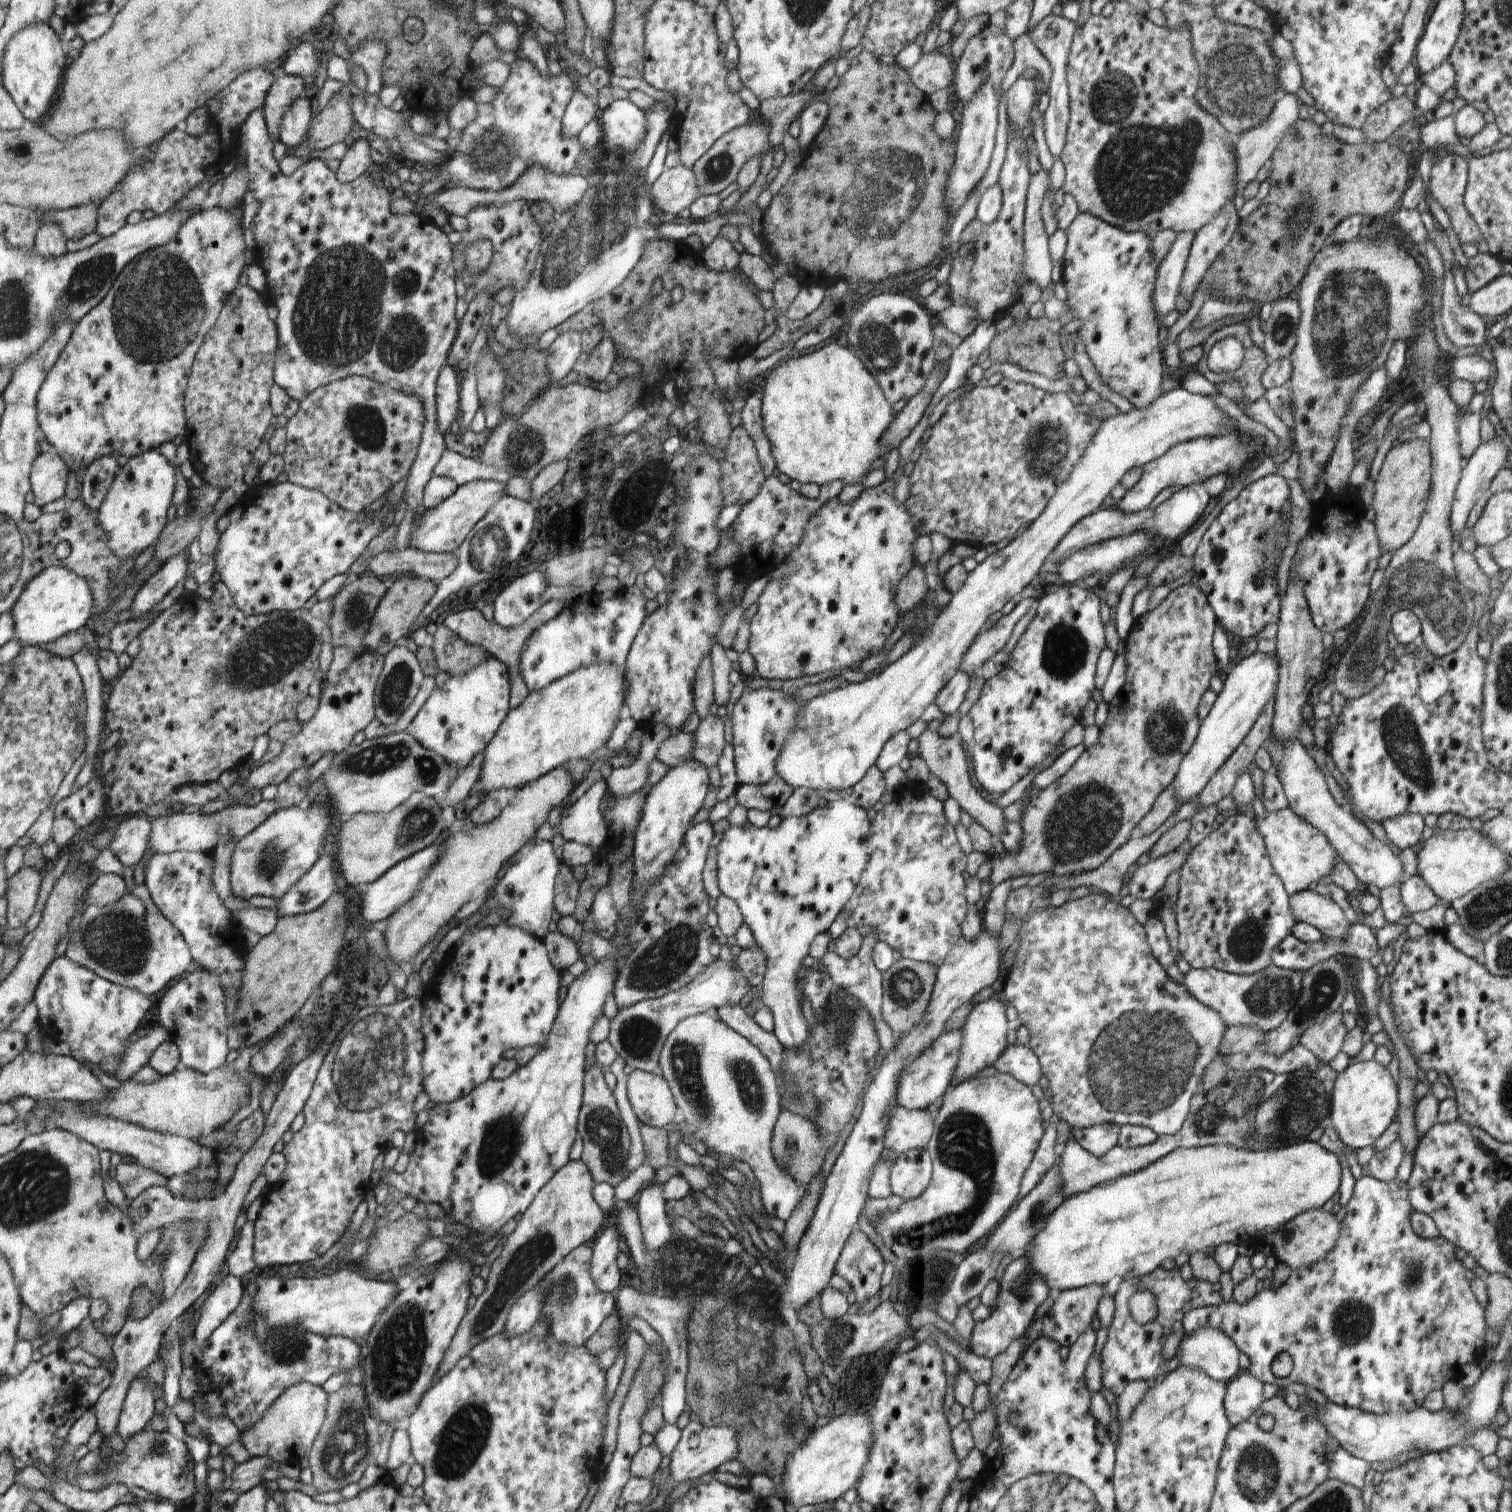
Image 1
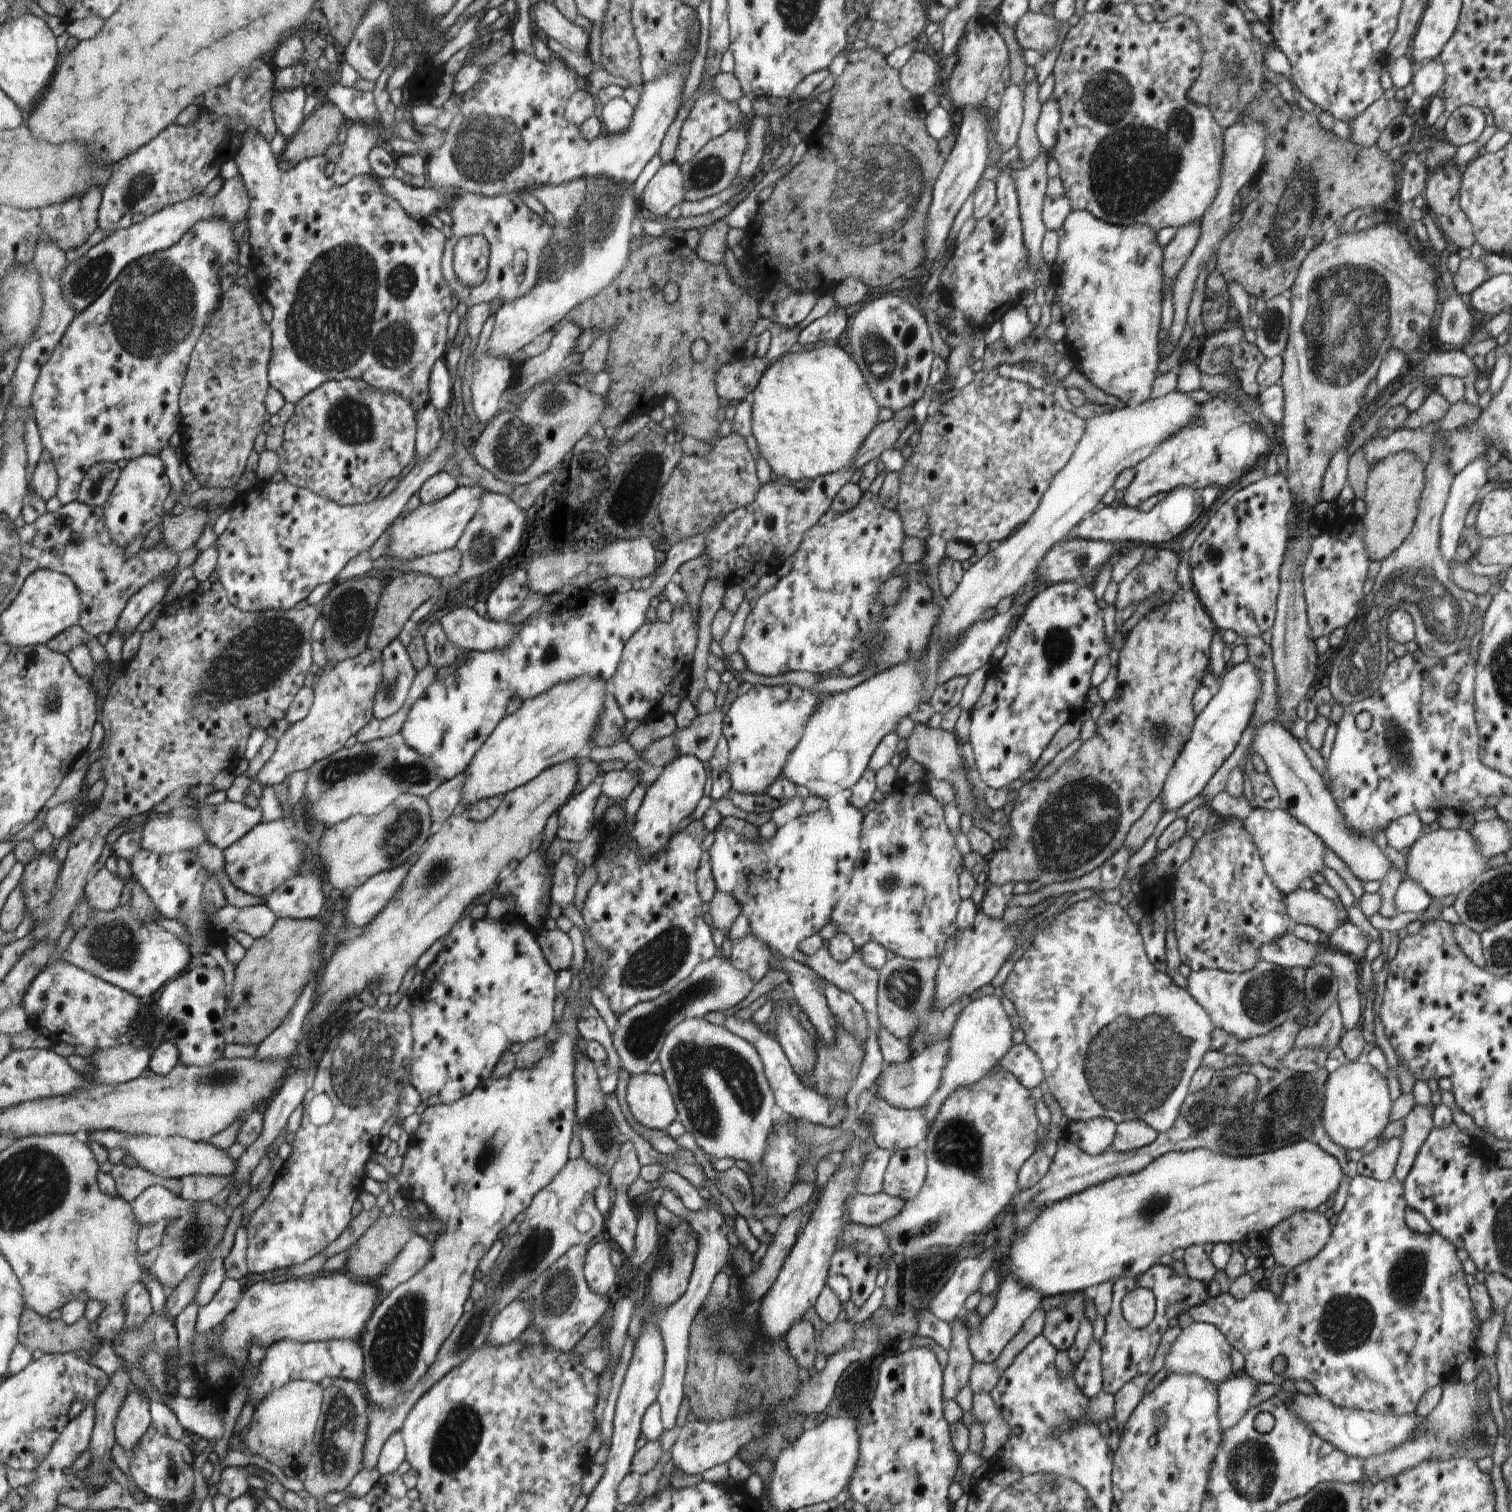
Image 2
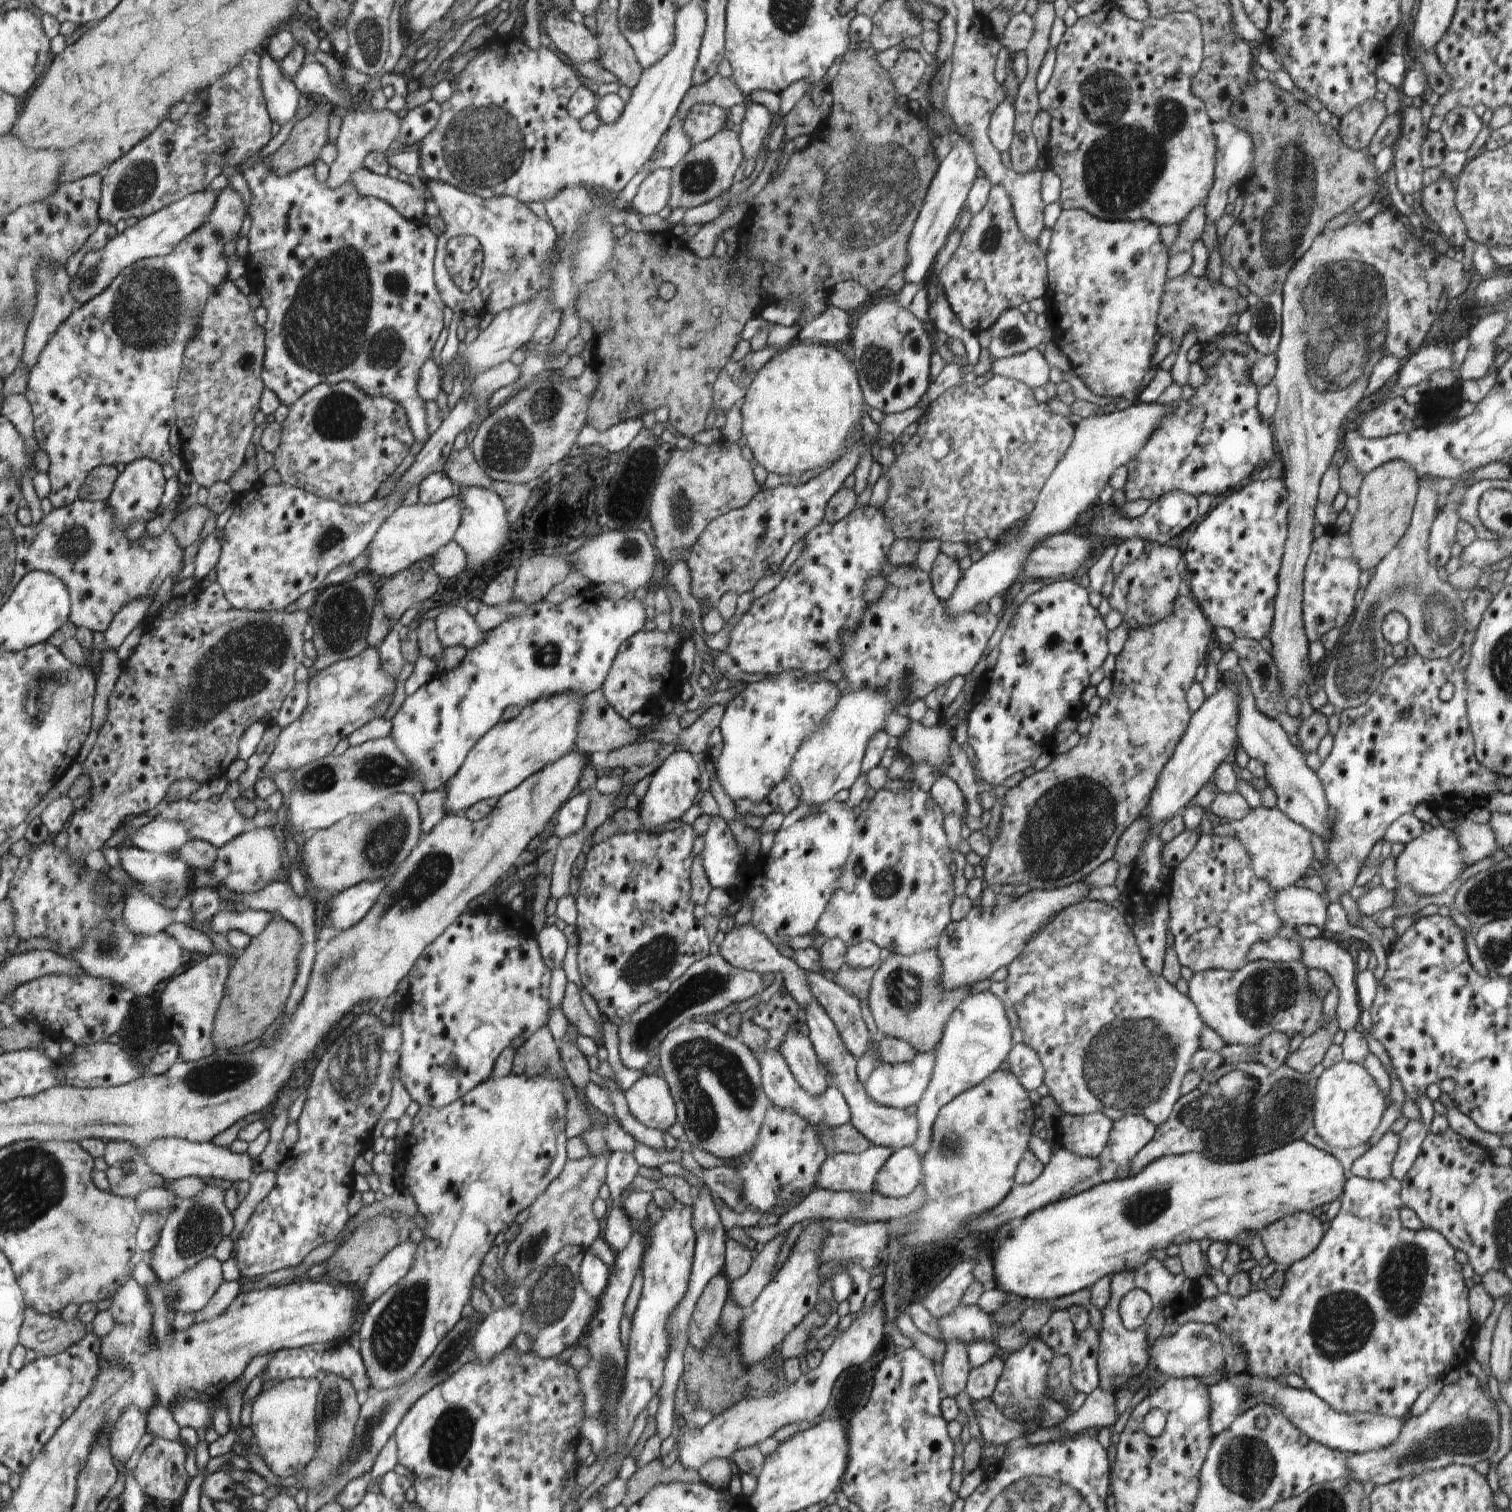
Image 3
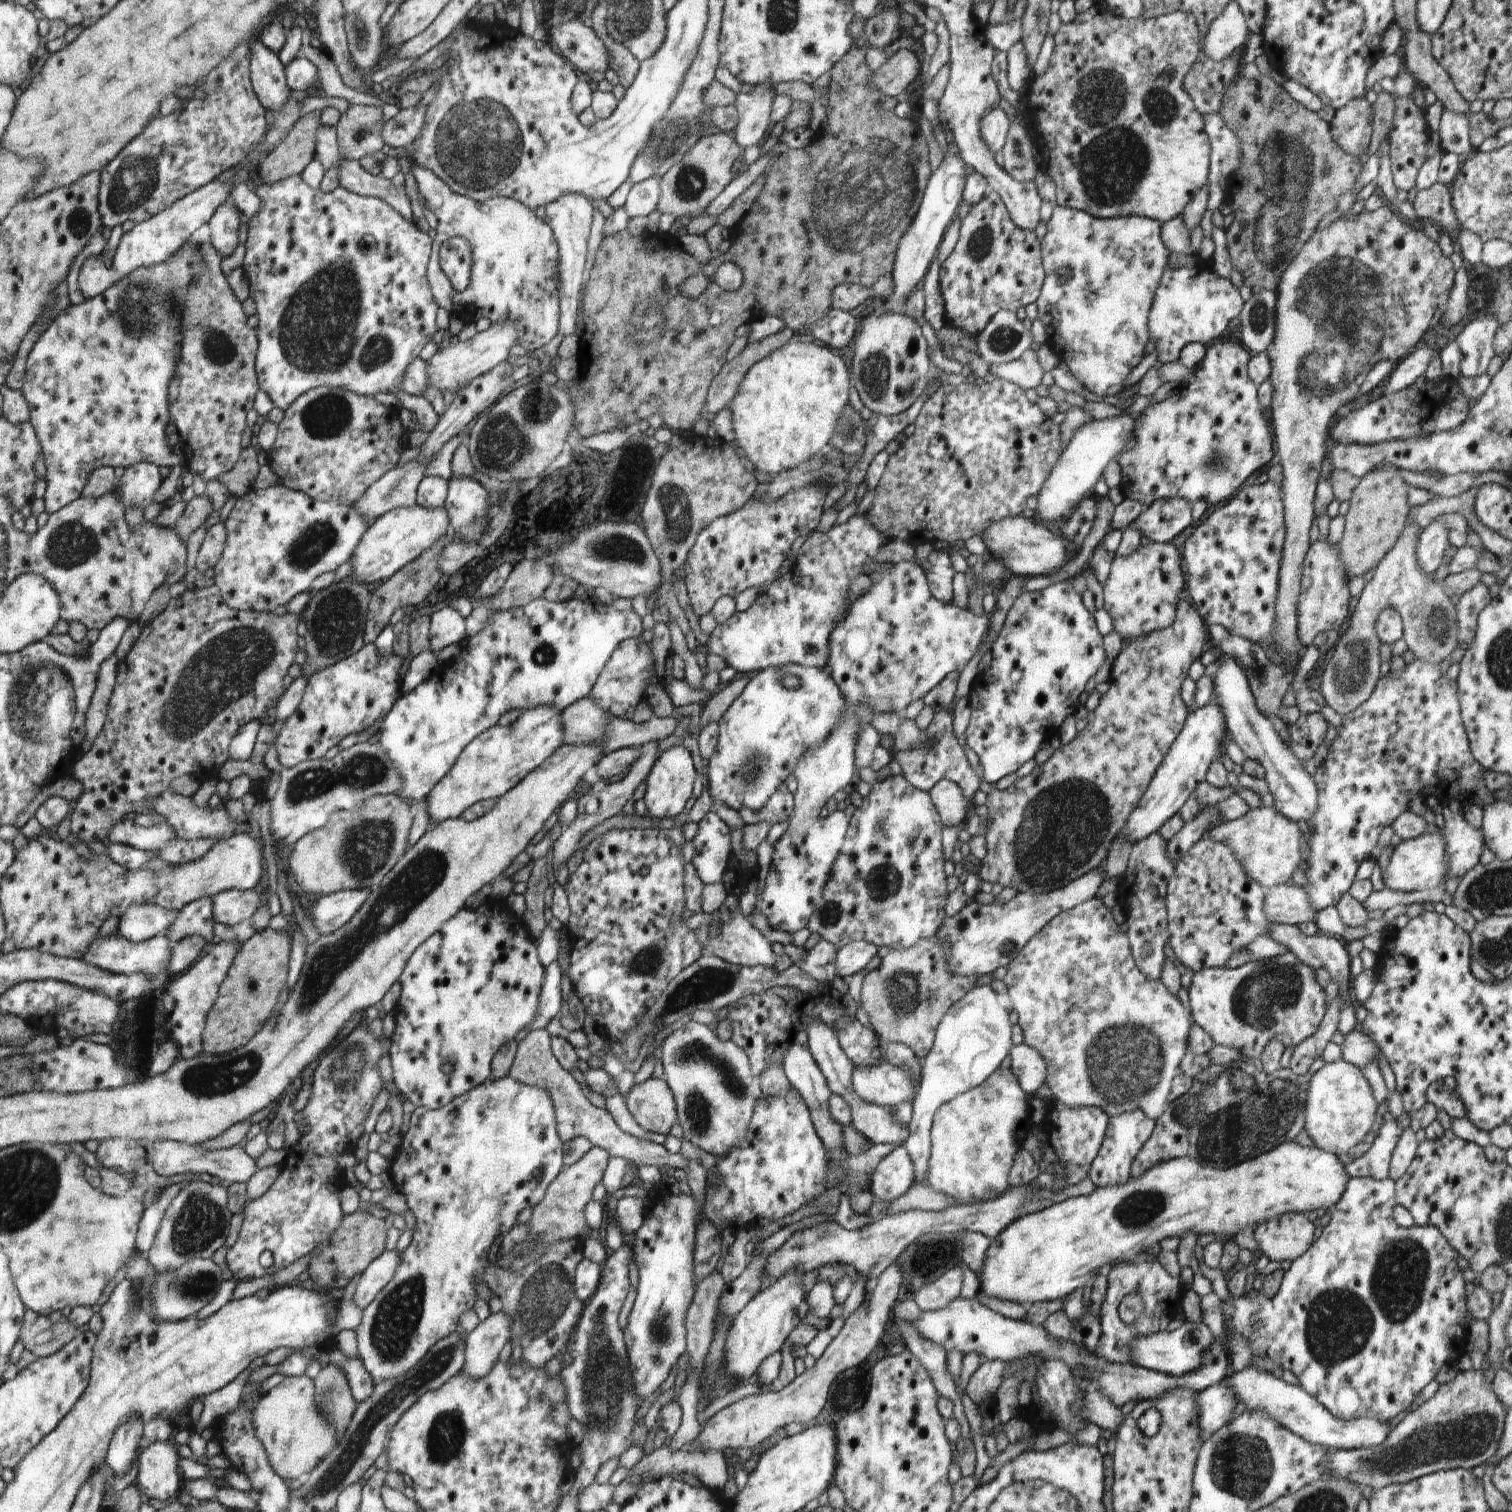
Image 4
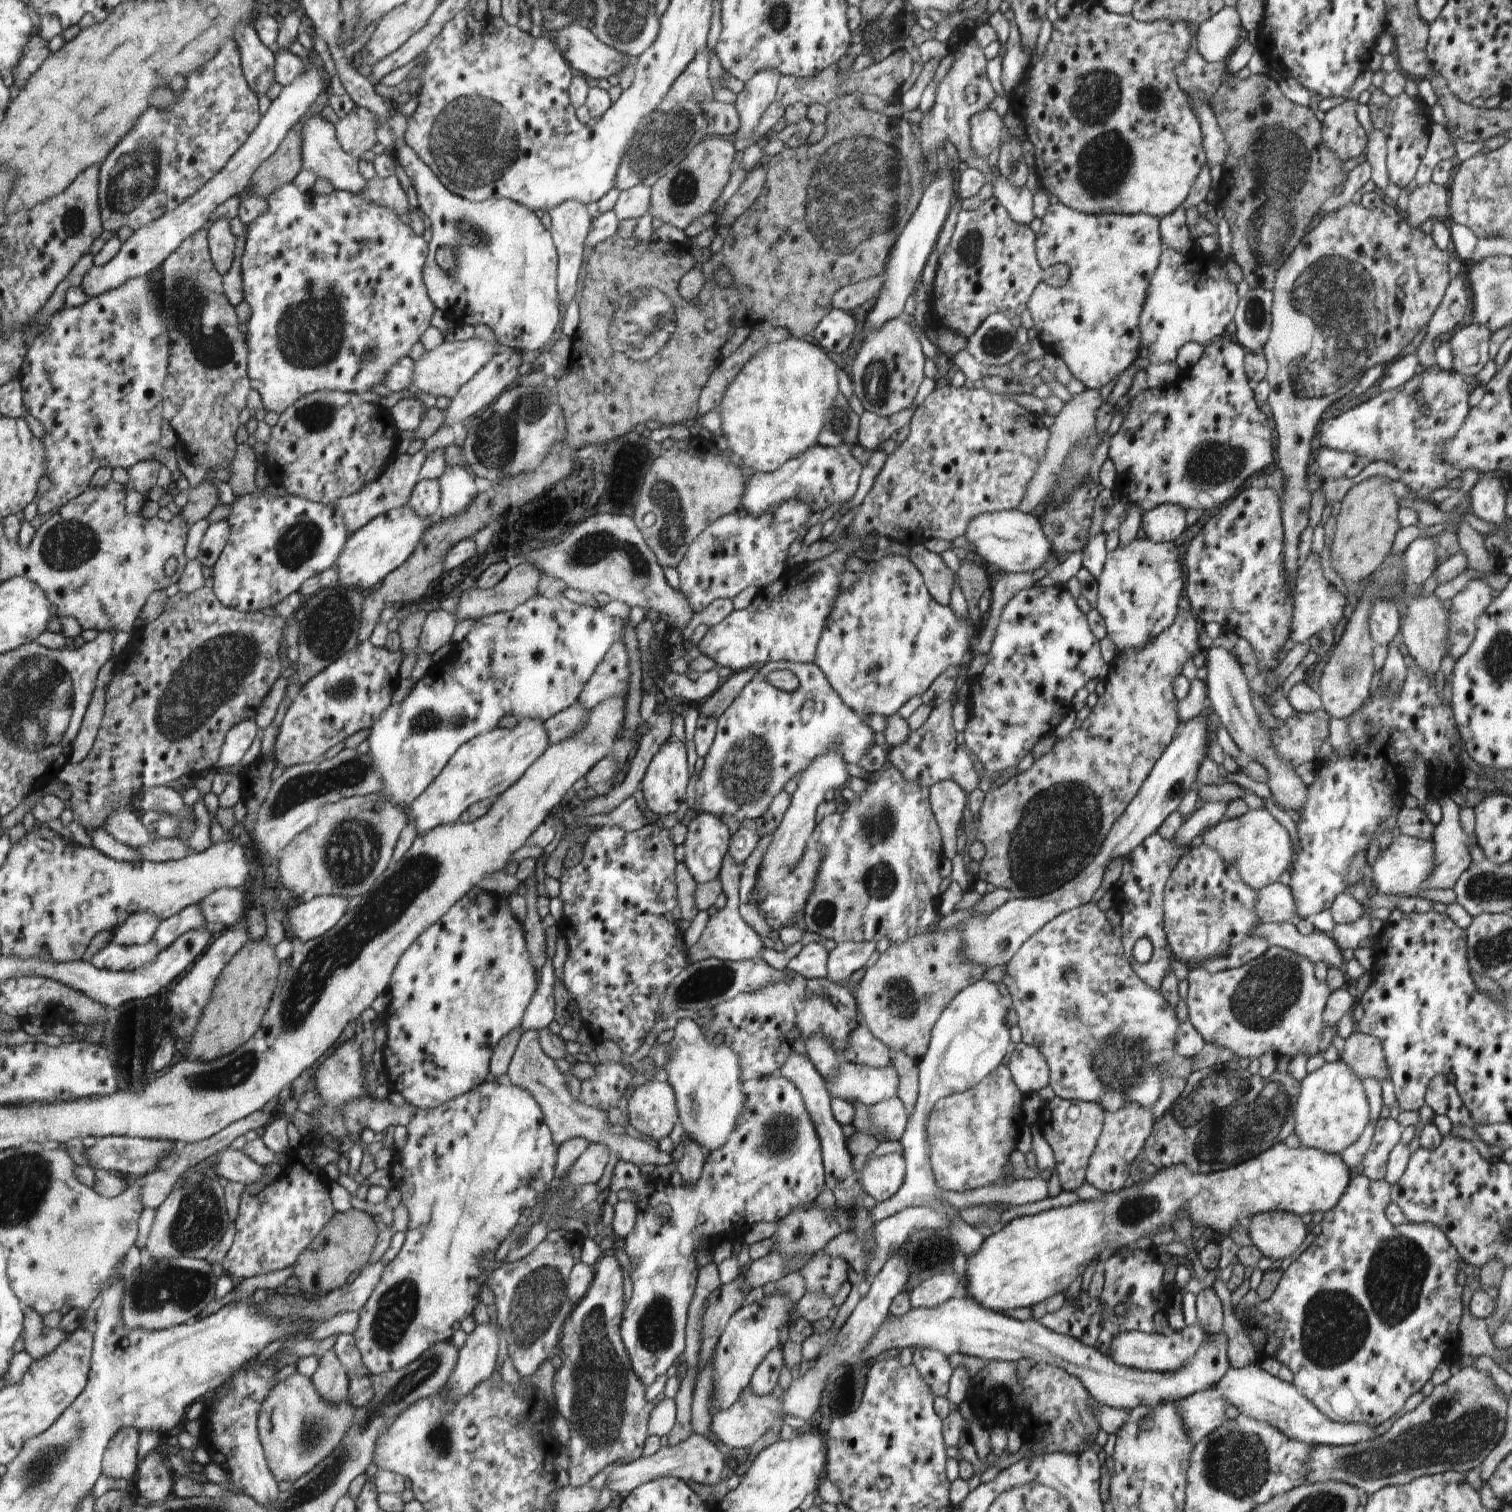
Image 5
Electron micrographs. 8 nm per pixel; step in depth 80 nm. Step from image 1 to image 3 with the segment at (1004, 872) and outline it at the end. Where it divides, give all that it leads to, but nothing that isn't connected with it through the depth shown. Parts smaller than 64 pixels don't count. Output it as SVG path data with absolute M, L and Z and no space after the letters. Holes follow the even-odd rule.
M1180 593L1173 604L1173 613L1163 621L1155 625L1147 626L1143 629L1130 629L1128 637L1124 643L1122 651L1116 656L1115 669L1113 671L1112 690L1110 694L1102 701L1101 706L1090 716L1092 725L1088 735L1082 735L1080 740L1065 753L1059 755L1055 753L1052 761L1044 769L1036 771L1030 777L1024 777L1017 785L1000 790L999 796L1004 798L1004 805L1001 809L1000 832L998 835L993 834L991 838L991 849L984 866L983 880L985 885L993 884L1013 884L1015 887L1020 884L1026 884L1032 889L1057 889L1071 885L1078 881L1084 881L1085 878L1103 862L1113 858L1116 843L1120 835L1132 824L1147 806L1152 790L1156 786L1160 772L1163 771L1164 765L1171 758L1180 738L1183 737L1184 731L1188 726L1191 712L1187 703L1186 691L1190 684L1194 682L1196 668L1201 662L1206 661L1210 648L1208 647L1214 630L1206 620L1204 613L1201 611L1199 604L1196 604L1190 596L1180 596Z

